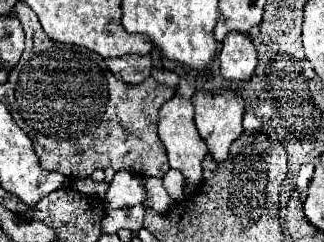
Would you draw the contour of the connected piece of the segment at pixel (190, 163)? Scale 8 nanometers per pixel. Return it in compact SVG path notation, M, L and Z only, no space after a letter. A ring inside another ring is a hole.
M181 77L175 97L171 101L167 101L159 111L159 137L161 137L163 145L167 147L171 169L177 169L183 173L185 185L201 183L201 161L207 153L207 145L199 137L197 127L193 123L193 105L191 105L193 93L195 93L195 87L189 85L189 81Z

